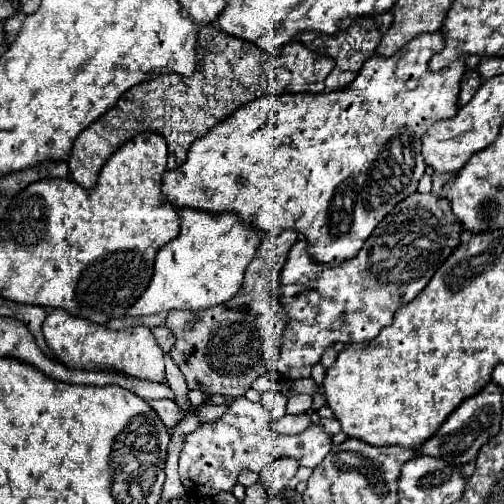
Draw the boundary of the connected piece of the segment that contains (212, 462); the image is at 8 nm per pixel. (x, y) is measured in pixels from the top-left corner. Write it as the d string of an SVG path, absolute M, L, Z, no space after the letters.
M238 397L218 421L200 425L196 431L188 433L178 461L180 481L186 493L214 497L218 491L232 491L242 469L260 471L264 465L272 463L274 457L292 457L298 461L298 467L316 467L332 449L332 435L328 435L320 423L312 423L298 435L276 435L272 423L274 419L262 403Z

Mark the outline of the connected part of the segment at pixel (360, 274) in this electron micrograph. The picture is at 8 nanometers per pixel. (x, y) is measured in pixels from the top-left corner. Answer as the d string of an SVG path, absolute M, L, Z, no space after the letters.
M412 193L384 221L376 231L368 237L364 247L358 251L356 257L340 263L340 265L324 265L310 257L308 243L304 239L296 241L296 245L288 253L288 261L280 275L278 293L282 295L284 303L288 305L290 323L284 329L282 335L282 355L278 359L276 371L286 379L302 379L310 377L312 365L316 365L334 341L342 343L368 343L372 341L382 327L392 325L392 317L398 307L410 303L432 279L436 269L446 261L446 257L452 253L452 249L460 243L462 223L456 219L456 215L450 209L450 203L428 193Z

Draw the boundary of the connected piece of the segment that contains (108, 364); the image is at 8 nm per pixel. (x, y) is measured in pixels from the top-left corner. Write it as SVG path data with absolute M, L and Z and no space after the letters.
M52 309L46 317L44 337L56 357L68 367L76 369L120 369L128 375L136 375L138 379L164 383L164 357L160 345L156 345L156 337L144 325L128 329L128 331L112 331L106 325L98 325L88 319L80 319L70 315L64 309Z

